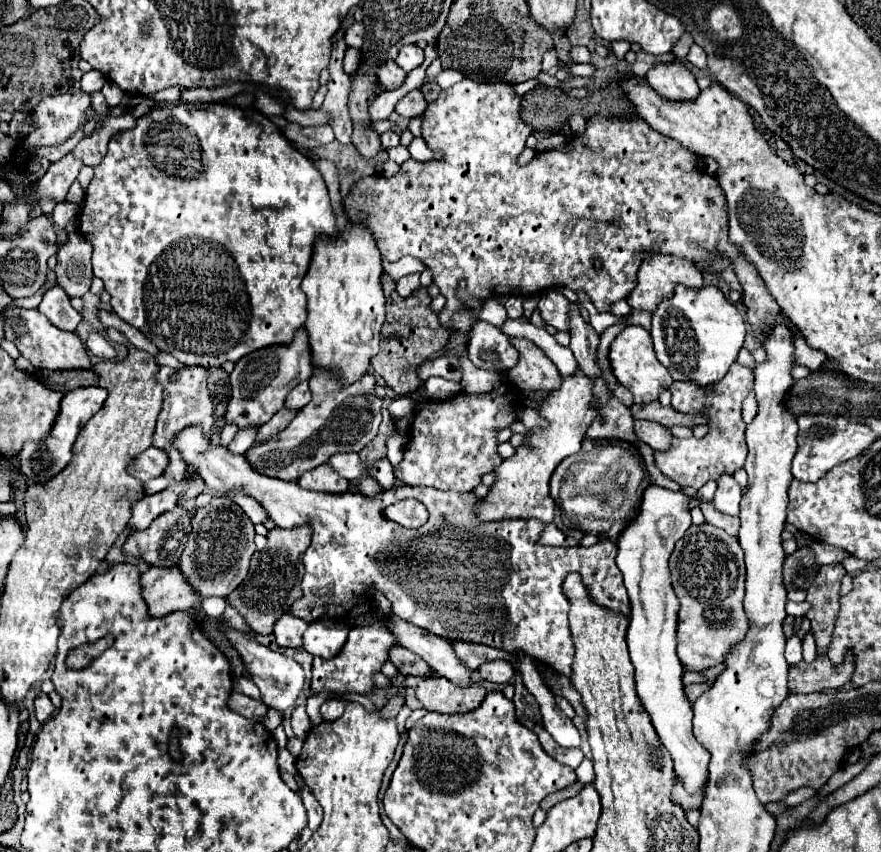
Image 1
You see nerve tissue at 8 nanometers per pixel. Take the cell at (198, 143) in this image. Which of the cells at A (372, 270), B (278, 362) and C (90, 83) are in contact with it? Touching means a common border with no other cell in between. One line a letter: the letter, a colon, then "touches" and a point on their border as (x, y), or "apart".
A: touches (308, 269)
B: touches (271, 346)
C: apart

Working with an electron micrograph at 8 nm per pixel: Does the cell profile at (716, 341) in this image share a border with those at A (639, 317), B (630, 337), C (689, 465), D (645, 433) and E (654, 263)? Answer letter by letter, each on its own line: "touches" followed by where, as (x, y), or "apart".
A: touches (651, 322)
B: touches (658, 359)
C: touches (709, 384)
D: apart
E: touches (673, 293)

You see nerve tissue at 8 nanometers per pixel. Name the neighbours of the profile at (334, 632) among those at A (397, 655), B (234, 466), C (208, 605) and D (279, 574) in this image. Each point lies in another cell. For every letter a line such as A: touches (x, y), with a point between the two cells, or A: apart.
A: apart
B: touches (321, 617)
C: apart
D: apart

